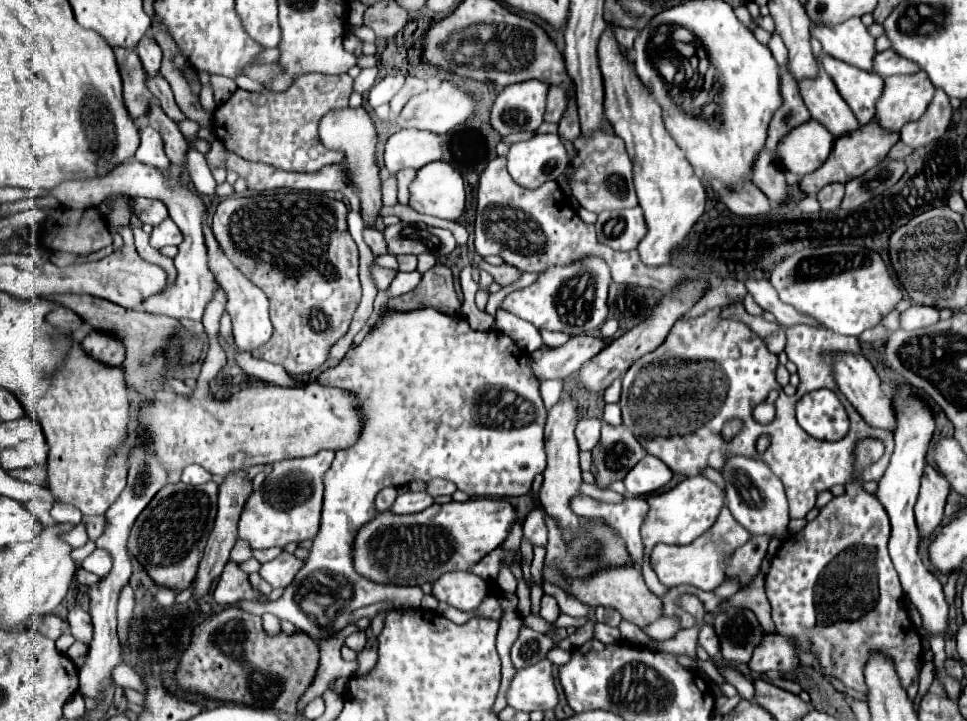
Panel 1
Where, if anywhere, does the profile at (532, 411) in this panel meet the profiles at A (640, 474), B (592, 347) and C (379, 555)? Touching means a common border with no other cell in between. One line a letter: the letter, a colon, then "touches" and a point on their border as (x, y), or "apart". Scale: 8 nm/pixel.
A: apart
B: touches (530, 369)
C: touches (365, 577)

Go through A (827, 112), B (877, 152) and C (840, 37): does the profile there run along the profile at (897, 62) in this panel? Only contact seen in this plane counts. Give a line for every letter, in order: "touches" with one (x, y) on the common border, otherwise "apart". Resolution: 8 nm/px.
A: apart
B: apart
C: touches (873, 62)

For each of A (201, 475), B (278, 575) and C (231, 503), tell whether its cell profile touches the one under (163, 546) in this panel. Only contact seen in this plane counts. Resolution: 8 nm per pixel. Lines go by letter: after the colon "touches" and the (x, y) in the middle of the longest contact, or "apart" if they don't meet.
A: touches (195, 485)
B: apart
C: touches (208, 536)

